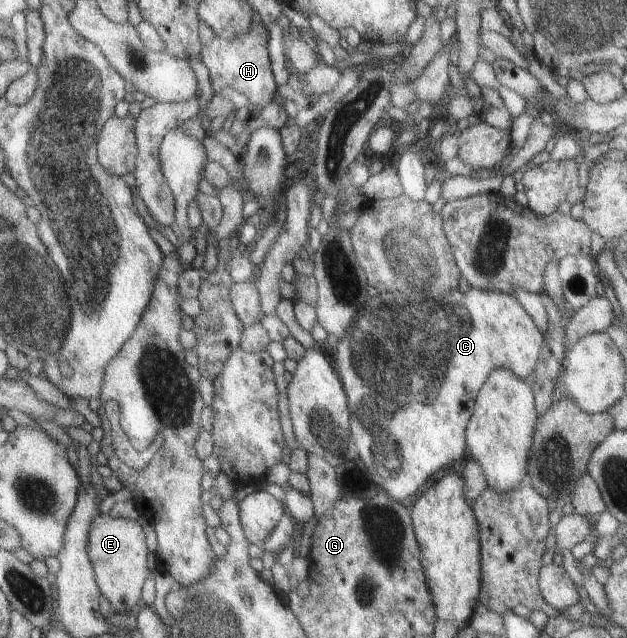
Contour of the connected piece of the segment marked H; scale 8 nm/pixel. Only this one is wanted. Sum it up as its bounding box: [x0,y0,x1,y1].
[200,22,278,111]

